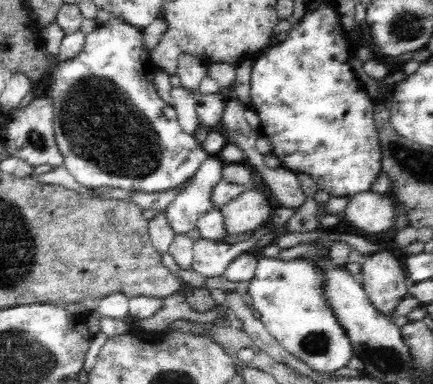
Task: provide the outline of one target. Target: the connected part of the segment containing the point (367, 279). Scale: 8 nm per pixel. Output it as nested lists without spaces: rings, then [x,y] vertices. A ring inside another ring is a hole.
[[[389,250],[367,256],[358,279],[373,306],[385,316],[393,314],[399,302],[408,295],[407,275]]]

